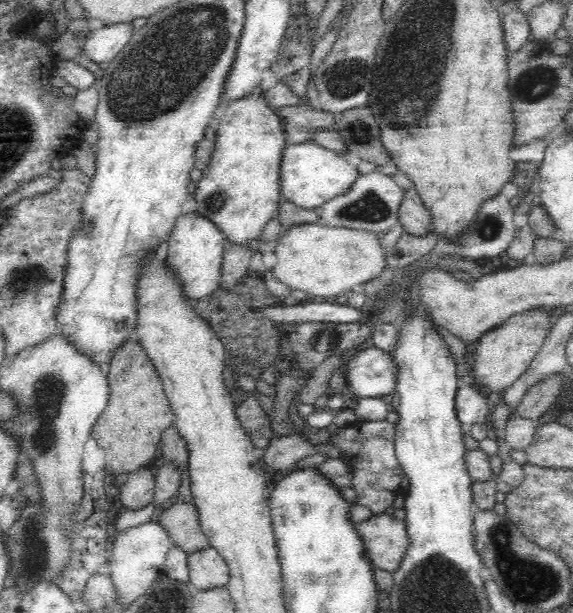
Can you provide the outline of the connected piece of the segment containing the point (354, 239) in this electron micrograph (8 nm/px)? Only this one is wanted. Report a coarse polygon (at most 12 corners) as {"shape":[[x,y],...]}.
{"shape":[[301,223],[270,248],[290,290],[326,300],[376,277],[380,236]]}

